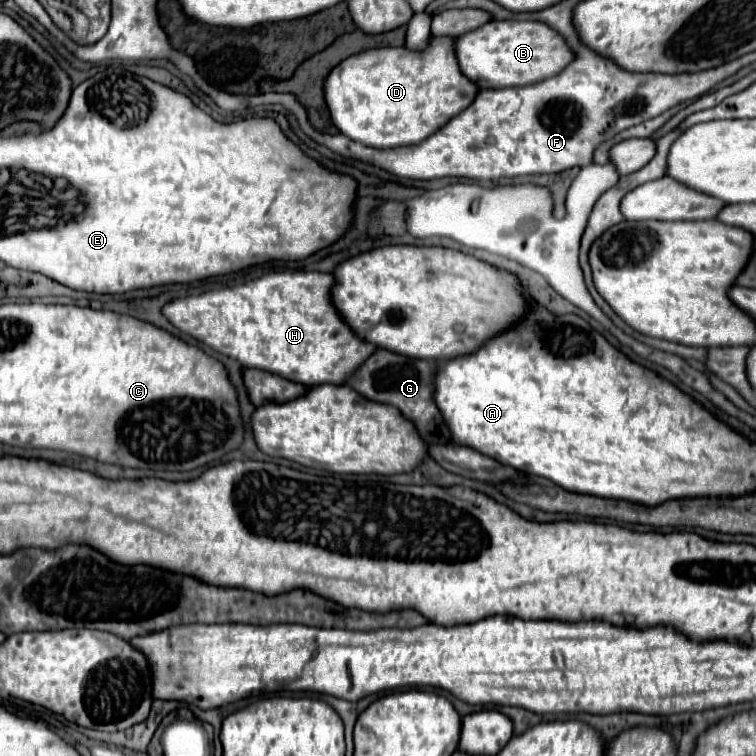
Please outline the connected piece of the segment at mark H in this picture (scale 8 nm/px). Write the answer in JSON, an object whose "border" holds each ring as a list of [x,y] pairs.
{"border":[[[280,271],[268,273],[242,285],[222,287],[200,295],[178,297],[162,307],[164,317],[182,333],[206,343],[210,349],[240,361],[244,367],[254,367],[280,375],[289,381],[302,383],[307,387],[334,383],[340,385],[344,379],[364,363],[366,355],[376,351],[374,345],[362,343],[350,327],[346,327],[330,303],[330,287],[334,277],[318,271]]]}

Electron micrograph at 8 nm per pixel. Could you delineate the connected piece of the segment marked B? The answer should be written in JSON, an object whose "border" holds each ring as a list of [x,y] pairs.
{"border":[[[490,21],[478,29],[472,29],[460,37],[454,37],[454,51],[464,77],[478,85],[478,89],[500,89],[510,85],[530,85],[536,81],[544,81],[550,75],[560,73],[560,69],[570,63],[572,53],[566,47],[564,39],[540,21]]]}

